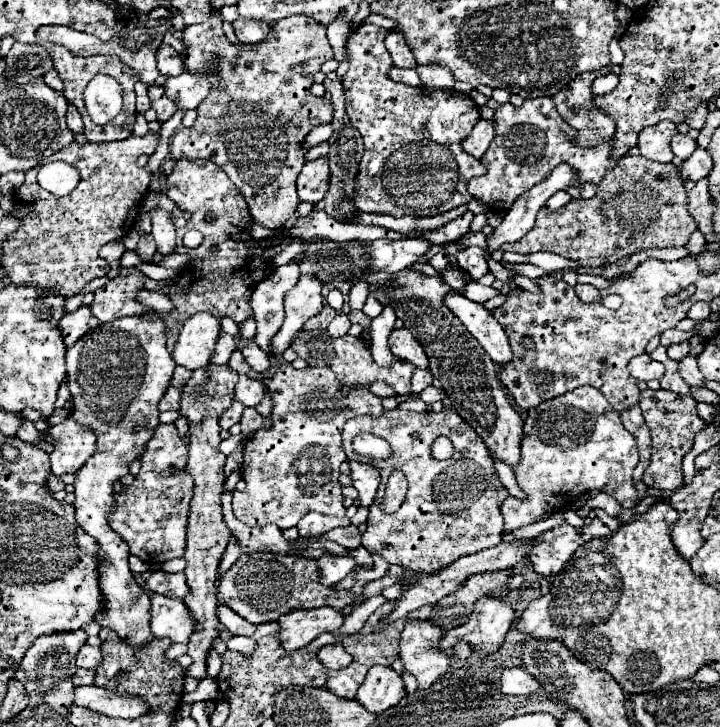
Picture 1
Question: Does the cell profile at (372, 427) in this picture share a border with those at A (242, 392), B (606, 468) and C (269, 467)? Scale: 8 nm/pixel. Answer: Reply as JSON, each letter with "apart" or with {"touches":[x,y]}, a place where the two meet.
{"A":"apart","B":{"touches":[501,512]},"C":{"touches":[347,422]}}

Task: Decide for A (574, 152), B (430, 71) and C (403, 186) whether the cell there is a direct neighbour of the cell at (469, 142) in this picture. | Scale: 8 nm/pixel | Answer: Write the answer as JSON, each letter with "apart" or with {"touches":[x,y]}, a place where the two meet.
{"A":{"touches":[491,140]},"B":"apart","C":{"touches":[465,137]}}

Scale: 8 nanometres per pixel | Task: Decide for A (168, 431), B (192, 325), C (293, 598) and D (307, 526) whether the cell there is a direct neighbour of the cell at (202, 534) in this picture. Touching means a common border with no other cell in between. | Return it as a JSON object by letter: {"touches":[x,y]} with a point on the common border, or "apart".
{"A":{"touches":[190,501]},"B":{"touches":[201,368]},"C":{"touches":[217,588]},"D":"apart"}

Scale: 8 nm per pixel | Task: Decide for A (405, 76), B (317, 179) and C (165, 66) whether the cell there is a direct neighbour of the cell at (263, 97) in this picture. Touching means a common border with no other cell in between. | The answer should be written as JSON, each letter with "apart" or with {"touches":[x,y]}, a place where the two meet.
{"A":"apart","B":{"touches":[296,182]},"C":{"touches":[183,62]}}

